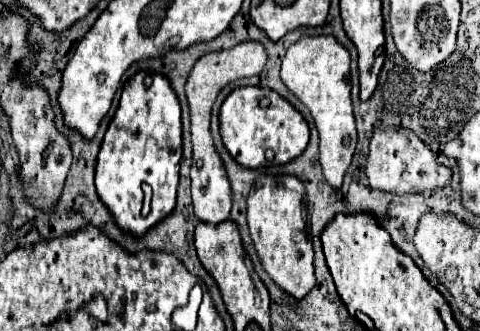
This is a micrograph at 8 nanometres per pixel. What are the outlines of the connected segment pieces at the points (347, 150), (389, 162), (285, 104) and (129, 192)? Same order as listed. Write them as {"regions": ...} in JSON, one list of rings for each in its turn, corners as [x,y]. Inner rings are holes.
{"regions":[[[[305,35],[293,47],[287,49],[281,65],[281,79],[287,89],[303,101],[311,111],[319,131],[319,161],[327,183],[335,189],[341,187],[343,175],[351,165],[357,147],[357,129],[351,105],[349,85],[349,51],[335,39],[335,35]]],[[[385,127],[373,133],[365,171],[371,187],[395,193],[419,193],[425,189],[445,187],[451,181],[451,167],[441,165],[437,155],[411,129],[405,127]]],[[[239,87],[231,91],[221,105],[219,123],[225,147],[231,151],[233,159],[247,169],[285,165],[297,159],[309,143],[309,125],[303,115],[281,95],[263,87]],[[263,97],[269,99],[267,109],[259,105]]],[[[145,71],[131,77],[123,87],[119,109],[105,133],[95,173],[97,193],[123,231],[143,235],[173,211],[183,151],[181,133],[181,103],[171,81],[161,73],[149,75]],[[141,183],[149,183],[153,187],[153,207],[147,217],[141,215]]]]}

